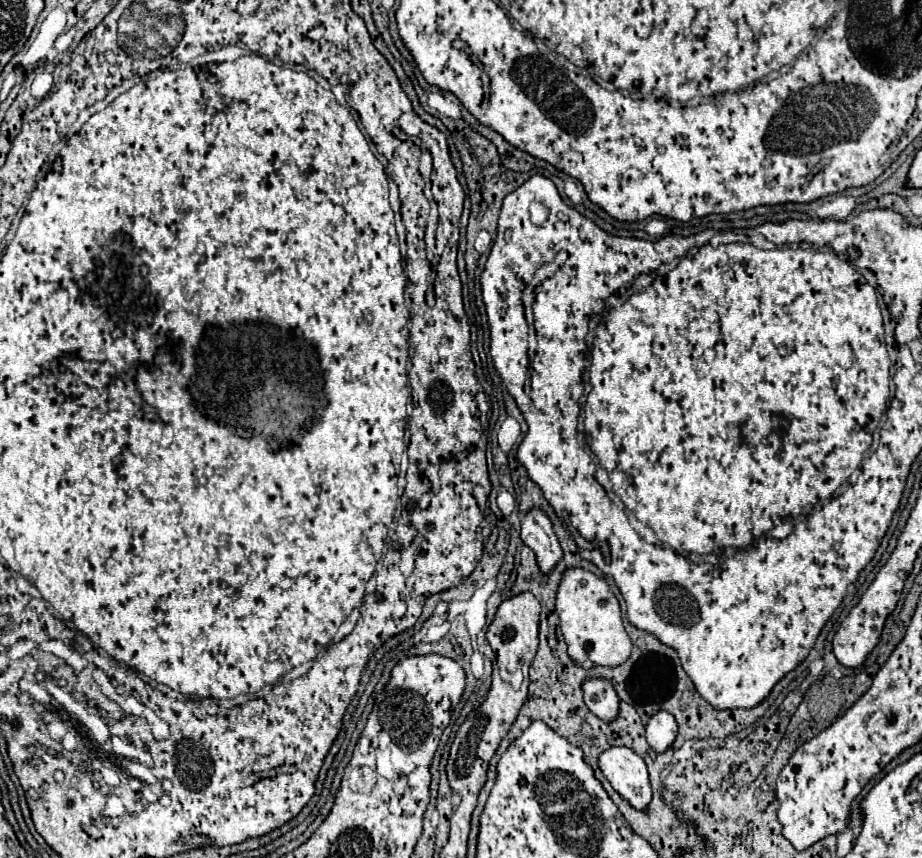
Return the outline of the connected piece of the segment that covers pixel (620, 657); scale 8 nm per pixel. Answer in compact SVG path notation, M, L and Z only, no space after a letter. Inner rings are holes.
M568 568L568 572L562 574L556 592L556 612L560 616L560 628L568 642L568 654L572 660L578 664L592 660L600 666L618 666L628 660L632 642L622 624L620 602L604 578L584 568Z

